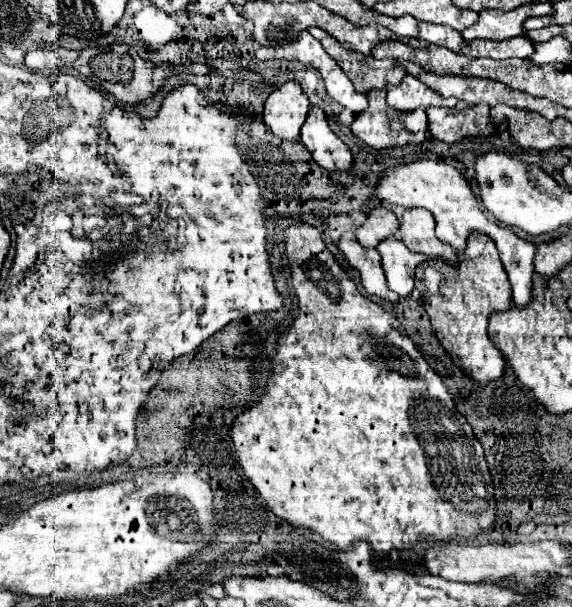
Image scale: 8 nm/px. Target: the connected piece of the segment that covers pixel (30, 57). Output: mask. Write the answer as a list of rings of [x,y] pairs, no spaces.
[[[32,50],[32,52],[28,52],[26,54],[26,66],[28,68],[32,68],[32,70],[38,70],[38,68],[44,68],[46,66],[46,62],[44,62],[44,54],[42,54],[42,50]]]

